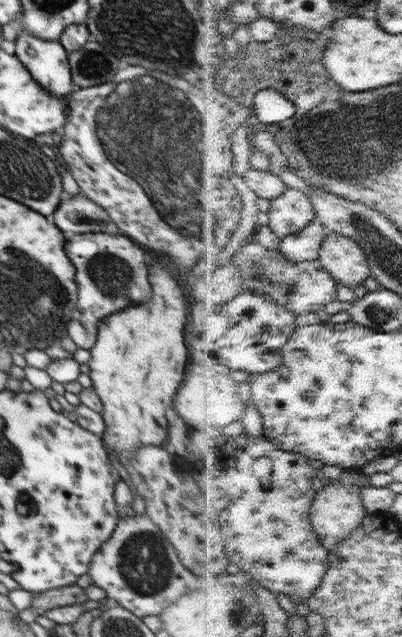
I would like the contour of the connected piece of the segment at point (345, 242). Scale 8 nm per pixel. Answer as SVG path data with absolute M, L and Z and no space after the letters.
M330 232L322 246L320 259L341 284L357 289L373 277L368 253L355 239L339 232Z

